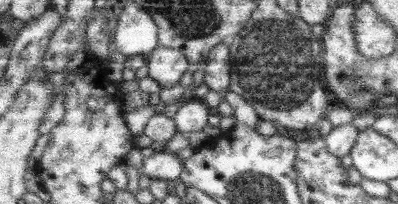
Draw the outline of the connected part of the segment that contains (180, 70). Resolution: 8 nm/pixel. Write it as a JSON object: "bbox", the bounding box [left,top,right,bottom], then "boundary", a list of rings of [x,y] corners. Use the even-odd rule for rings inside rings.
{"bbox":[149,45,191,88],"boundary":[[[161,45],[152,53],[149,74],[160,82],[163,88],[173,88],[181,84],[189,68],[191,64],[187,54],[181,50]]]}

